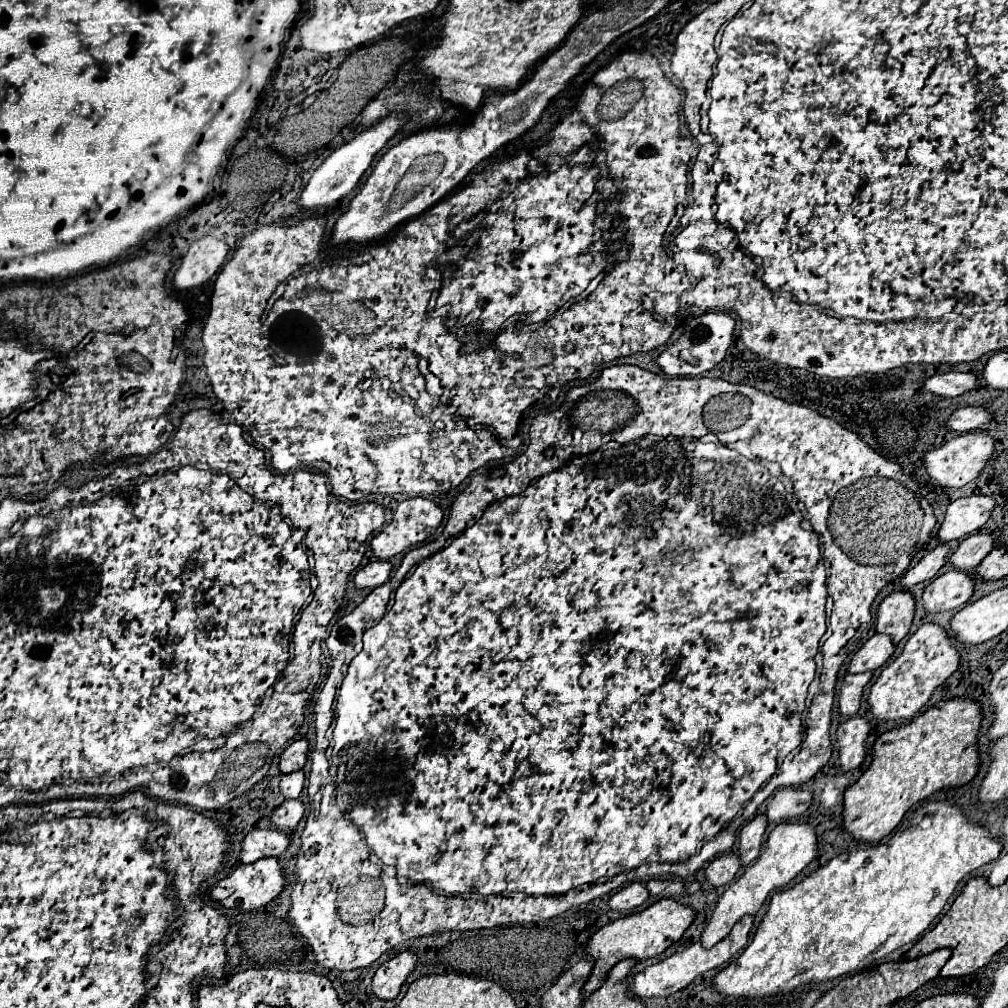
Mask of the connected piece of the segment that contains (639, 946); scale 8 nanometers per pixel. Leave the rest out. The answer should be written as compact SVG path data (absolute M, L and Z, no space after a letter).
M661 899L641 913L627 915L627 917L617 919L617 921L605 925L603 929L599 929L587 945L587 953L595 959L595 967L593 967L589 981L583 987L583 995L589 997L593 991L597 991L601 987L601 983L605 983L611 967L615 963L619 963L621 959L625 959L625 957L649 959L649 957L661 955L667 947L671 947L675 941L679 941L683 937L687 927L693 923L695 915L697 915L695 909L681 905L675 899Z

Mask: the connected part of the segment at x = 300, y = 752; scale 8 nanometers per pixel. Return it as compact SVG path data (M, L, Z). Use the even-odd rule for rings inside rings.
M299 739L299 741L293 741L281 755L281 761L279 761L279 767L285 769L283 773L291 773L291 771L297 771L297 769L303 769L305 761L307 761L307 751L309 751L309 741L307 739Z

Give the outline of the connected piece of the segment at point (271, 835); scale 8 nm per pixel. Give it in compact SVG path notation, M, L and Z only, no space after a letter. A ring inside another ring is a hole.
M255 829L243 841L241 863L253 863L263 857L279 857L289 845L289 835L279 829Z

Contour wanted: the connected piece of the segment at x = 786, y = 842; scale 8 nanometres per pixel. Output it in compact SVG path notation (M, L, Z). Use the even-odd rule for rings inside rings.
M781 823L781 825L777 825L771 831L767 845L763 847L757 861L751 867L747 867L747 871L735 883L731 883L729 889L721 895L715 913L713 913L707 929L703 931L701 945L707 949L717 945L723 937L729 935L731 927L743 915L755 915L761 909L761 905L765 903L765 899L769 897L769 893L773 893L781 887L787 887L815 859L815 855L817 855L817 833L815 833L813 825L809 825L809 823Z

